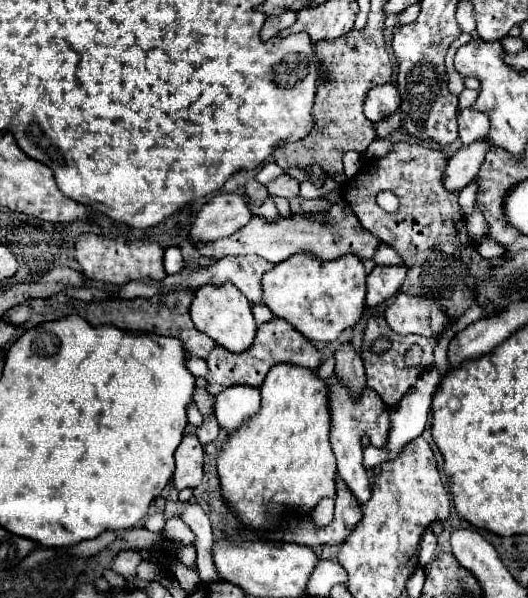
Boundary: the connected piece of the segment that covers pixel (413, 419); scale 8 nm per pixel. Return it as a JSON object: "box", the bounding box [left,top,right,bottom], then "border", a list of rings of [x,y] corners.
{"box":[364,367,440,469],"border":[[[432,367],[430,371],[424,371],[424,375],[420,375],[420,379],[416,381],[416,385],[404,395],[404,399],[390,409],[390,419],[392,419],[392,427],[390,427],[390,435],[388,435],[388,445],[380,451],[380,449],[366,449],[364,451],[364,467],[366,469],[372,469],[380,463],[384,463],[384,459],[390,459],[390,457],[396,457],[396,453],[400,453],[400,447],[410,443],[412,439],[420,437],[424,427],[426,427],[426,419],[428,419],[428,413],[430,413],[430,405],[432,405],[432,395],[434,391],[438,389],[440,385],[440,373],[436,367]]]}

